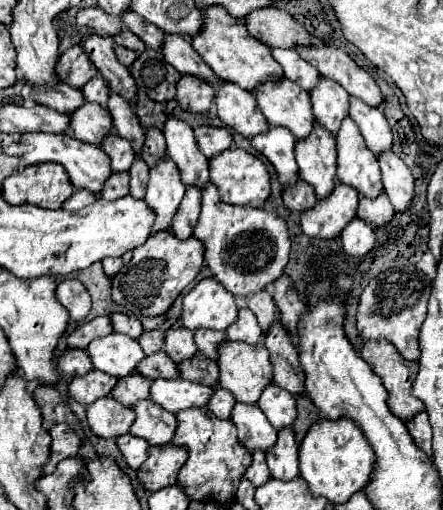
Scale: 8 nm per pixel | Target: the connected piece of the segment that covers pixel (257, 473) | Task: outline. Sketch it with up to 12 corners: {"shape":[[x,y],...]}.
{"shape":[[253,452],[245,478],[255,486],[271,478],[265,452]]}

